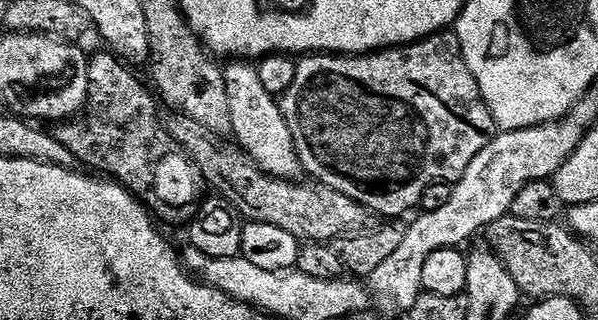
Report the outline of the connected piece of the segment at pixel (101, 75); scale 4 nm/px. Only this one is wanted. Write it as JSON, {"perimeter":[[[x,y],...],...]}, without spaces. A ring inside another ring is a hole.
{"perimeter":[[[92,53],[87,63],[89,92],[85,117],[79,116],[58,123],[53,130],[54,138],[65,144],[69,152],[73,152],[76,163],[84,162],[88,171],[98,172],[118,182],[132,194],[139,190],[149,190],[149,176],[153,174],[153,166],[157,164],[161,168],[169,156],[175,156],[184,147],[171,139],[170,132],[163,127],[159,119],[160,103],[148,83],[144,79],[143,83],[131,71],[134,69],[114,54],[102,53]]]}

